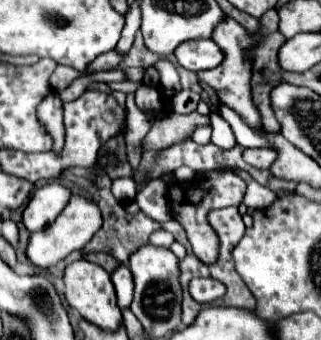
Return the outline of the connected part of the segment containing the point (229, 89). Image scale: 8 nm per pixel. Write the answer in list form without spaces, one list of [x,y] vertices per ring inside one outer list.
[[[226,18],[226,20],[222,20],[222,24],[218,24],[218,28],[214,28],[214,38],[212,40],[222,48],[226,58],[224,58],[224,62],[218,68],[198,72],[198,78],[202,82],[210,84],[216,90],[216,94],[218,94],[222,104],[234,108],[252,128],[262,130],[260,116],[258,116],[258,110],[254,108],[252,92],[250,92],[250,58],[246,58],[246,56],[250,56],[250,48],[254,44],[252,36],[236,20]]]

